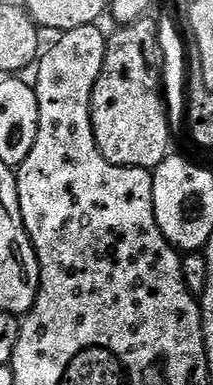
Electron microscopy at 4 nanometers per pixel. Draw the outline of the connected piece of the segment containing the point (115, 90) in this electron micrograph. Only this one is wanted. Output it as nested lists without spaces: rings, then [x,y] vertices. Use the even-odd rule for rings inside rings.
[[[146,16],[140,18],[137,22],[133,22],[130,26],[122,26],[114,29],[114,34],[108,35],[105,43],[105,59],[103,60],[103,72],[99,72],[99,80],[95,84],[93,89],[93,95],[91,96],[91,124],[93,125],[93,131],[95,132],[95,144],[99,148],[99,152],[103,152],[103,156],[111,164],[116,166],[134,166],[135,168],[143,168],[147,171],[154,171],[159,164],[163,164],[163,160],[169,157],[171,153],[171,147],[169,147],[169,130],[171,130],[170,116],[166,105],[166,99],[163,97],[163,61],[162,61],[162,49],[163,38],[159,33],[158,19],[153,16]]]

